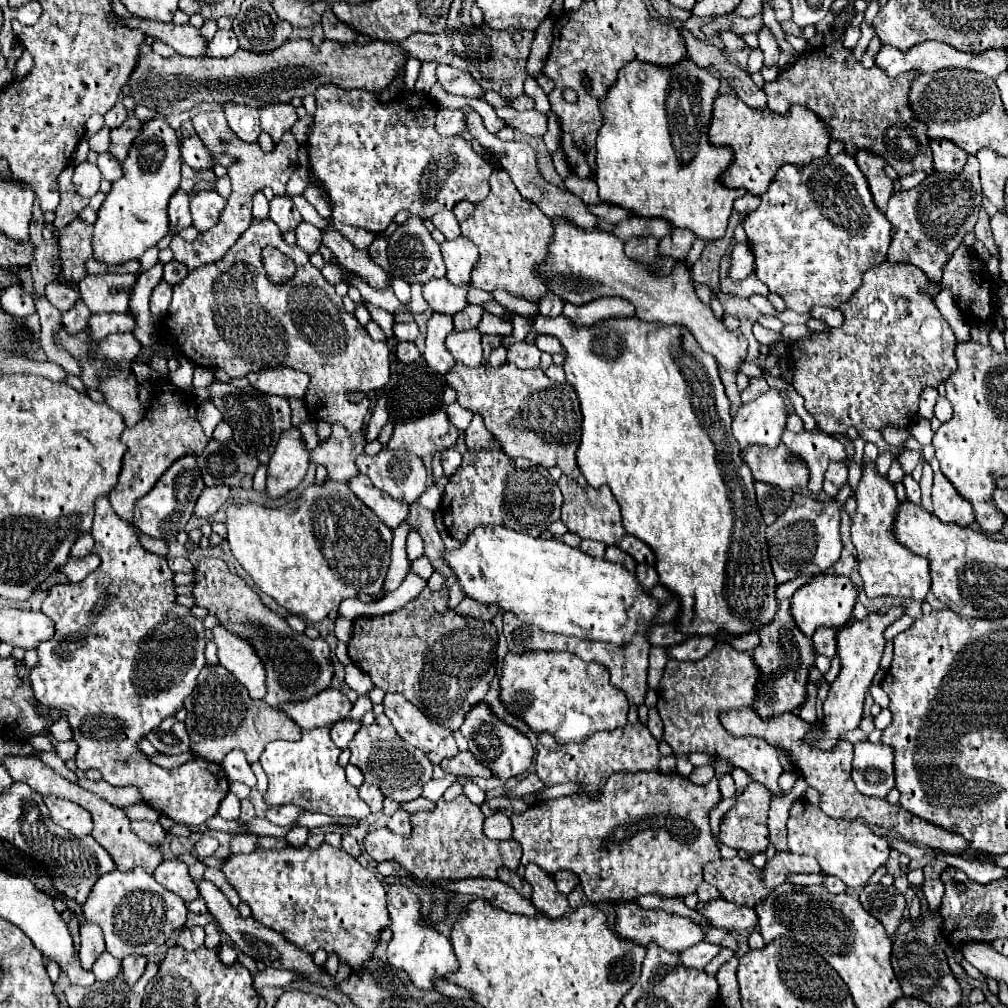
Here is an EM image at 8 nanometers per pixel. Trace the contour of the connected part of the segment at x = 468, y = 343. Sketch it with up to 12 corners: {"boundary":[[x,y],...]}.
{"boundary":[[454,330],[446,348],[466,366],[482,364],[480,330]]}

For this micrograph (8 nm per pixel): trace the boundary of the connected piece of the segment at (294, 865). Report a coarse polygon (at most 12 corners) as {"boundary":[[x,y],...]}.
{"boundary":[[258,848],[220,870],[254,920],[310,954],[370,960],[390,922],[350,854]]}

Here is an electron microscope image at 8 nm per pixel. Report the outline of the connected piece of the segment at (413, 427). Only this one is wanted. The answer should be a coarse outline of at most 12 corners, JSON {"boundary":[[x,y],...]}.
{"boundary":[[444,410],[396,424],[388,448],[424,458],[454,448],[458,428]]}

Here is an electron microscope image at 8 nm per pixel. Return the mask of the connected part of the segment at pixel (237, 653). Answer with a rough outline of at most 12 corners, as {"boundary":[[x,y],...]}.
{"boundary":[[214,630],[220,664],[254,700],[266,696],[264,662],[246,638]]}

